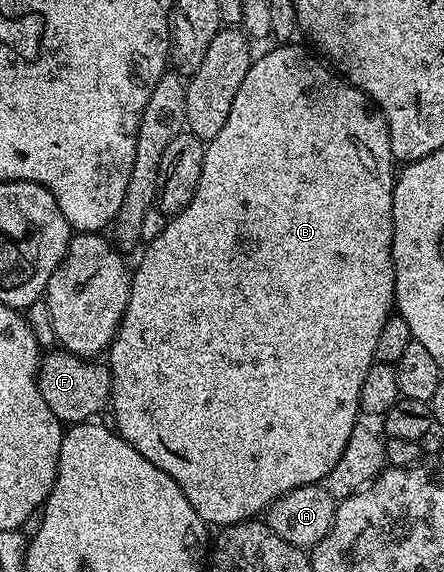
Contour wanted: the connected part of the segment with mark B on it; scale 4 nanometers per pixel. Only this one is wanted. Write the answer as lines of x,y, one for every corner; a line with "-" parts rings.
285,44
285,45
282,45
282,46
275,46
275,48
273,48
273,50
265,50
265,51
263,51
263,53
261,53
261,54
260,54
260,55
259,55
259,57
257,57
257,58
256,58
256,59
255,59
255,61
253,61
253,63
252,63
252,66
251,66
251,67
250,67
250,69
249,69
249,70
248,70
248,71
247,71
247,72
246,72
246,80
242,80
242,88
238,88
238,96
234,96
234,104
230,104
230,116
226,116
226,124
222,124
222,132
218,132
218,136
214,136
214,137
213,137
213,138
212,138
212,141
211,141
211,142
209,142
209,143
207,143
207,145
205,145
205,148
204,148
204,163
203,163
203,164
202,164
202,176
201,176
201,177
200,177
200,179
199,179
199,180
198,180
198,188
197,188
197,189
196,189
196,191
195,191
195,192
194,192
194,200
190,200
190,204
186,204
186,208
182,208
182,212
178,212
178,213
177,213
177,214
174,214
174,215
171,215
171,217
169,217
169,218
168,218
168,219
167,219
167,221
165,221
165,224
164,224
164,227
163,227
163,228
162,228
162,233
161,233
161,234
159,234
159,235
158,235
158,237
157,237
157,238
156,238
156,239
155,239
155,240
154,240
154,241
152,241
152,242
150,242
150,243
147,243
147,245
145,245
145,246
144,246
144,247
143,247
143,249
144,249
144,255
142,255
142,256
141,256
141,258
140,258
140,263
138,263
138,264
137,264
137,266
134,266
134,269
133,269
133,270
132,270
132,271
131,271
131,274
130,274
130,285
129,285
129,288
128,288
128,303
127,303
127,304
126,304
126,312
125,312
125,313
124,313
124,319
122,319
122,320
121,320
121,321
120,321
120,328
119,328
119,330
117,330
117,331
116,331
116,337
115,337
115,338
113,338
113,339
112,339
112,345
111,345
111,346
109,346
109,347
108,347
108,349
107,349
107,351
106,351
106,365
107,365
107,367
108,367
108,369
109,369
109,370
110,370
110,371
111,371
111,373
112,373
112,392
111,392
111,399
110,399
110,411
111,411
111,410
112,410
112,414
113,414
113,416
114,416
114,417
116,417
116,422
115,422
115,421
114,421
114,426
115,426
115,429
116,429
116,430
117,430
117,431
118,431
118,433
119,433
119,435
120,435
120,437
121,437
121,438
125,438
125,439
126,439
126,441
127,441
127,442
128,442
128,443
130,443
130,445
132,445
132,446
133,446
133,448
135,448
135,450
137,450
137,451
138,451
138,452
142,452
142,456
146,456
146,460
150,460
150,464
154,464
154,465
155,465
155,466
157,466
157,467
158,467
158,468
162,468
162,472
166,472
166,476
170,476
170,477
171,477
171,478
172,478
172,479
173,479
173,480
174,480
174,484
178,484
178,488
182,488
182,492
183,492
183,493
184,493
184,495
185,495
185,496
186,496
186,500
190,500
190,504
191,504
191,505
192,505
192,507
193,507
193,508
194,508
194,512
198,512
198,516
199,516
199,517
200,517
200,518
201,518
201,520
203,520
203,522
204,522
204,523
206,523
206,524
207,524
207,525
208,525
208,526
209,526
209,527
212,527
212,528
223,528
223,527
225,527
225,526
230,526
230,525
236,525
236,524
238,524
238,523
239,523
239,522
242,522
242,521
246,521
246,520
248,520
248,519
255,519
255,518
256,518
256,517
257,517
257,516
260,516
260,515
263,515
263,514
264,514
264,513
265,513
265,511
267,511
267,508
268,508
268,505
269,505
269,504
270,504
270,503
271,503
271,502
273,502
273,501
274,501
274,500
278,500
278,499
279,499
279,498
281,498
281,496
283,496
283,495
284,495
284,494
285,494
285,493
286,493
286,492
290,492
290,491
291,491
291,490
293,490
293,489
294,489
294,488
302,488
302,487
303,487
303,486
314,486
314,485
317,485
317,484
320,484
320,483
323,483
323,480
324,480
324,477
325,477
325,476
326,476
326,475
327,475
327,474
328,474
328,473
329,473
329,472
330,472
330,468
334,468
334,464
338,464
338,460
339,460
339,459
340,459
340,457
341,457
341,456
342,456
342,452
343,452
343,451
344,451
344,449
345,449
345,448
346,448
346,444
347,444
347,443
348,443
348,441
349,441
349,440
350,440
350,432
354,432
354,428
355,428
355,427
356,427
356,426
357,426
357,424
358,424
358,419
359,419
359,418
356,418
356,417
358,417
358,416
359,416
359,417
361,417
361,414
362,414
362,411
361,411
361,409
360,409
360,393
361,393
361,392
362,392
362,380
366,380
366,372
370,372
370,368
371,368
371,367
372,367
372,363
373,363
373,362
375,362
375,361
376,361
376,349
377,349
377,348
378,348
378,336
379,336
379,335
380,335
380,334
381,334
381,333
382,333
382,324
386,324
386,320
387,320
387,319
388,319
388,318
390,318
390,317
393,317
393,314
394,314
394,303
395,303
395,300
396,300
396,269
394,269
394,268
393,268
393,267
392,267
392,190
391,190
391,189
390,189
390,187
388,187
388,174
389,174
389,173
390,173
390,172
391,172
391,171
392,171
392,170
393,170
393,169
394,169
394,159
393,159
393,156
392,156
392,141
391,141
391,140
390,140
390,136
389,136
389,135
388,135
388,121
387,121
387,120
385,120
385,119
384,119
384,116
378,116
378,112
374,112
374,108
373,108
373,110
370,110
370,108
368,108
368,106
369,106
369,105
370,105
370,104
366,104
366,102
364,102
364,100
362,100
362,98
360,98
360,96
358,96
358,92
352,92
352,86
351,86
351,88
346,88
346,80
345,80
345,79
344,79
344,78
343,78
343,77
341,77
341,75
340,75
340,74
339,74
339,73
336,73
336,72
333,72
333,71
332,71
332,70
331,70
331,69
329,69
329,67
328,67
328,66
327,66
327,65
325,65
325,63
324,63
324,62
323,62
323,61
321,61
321,59
320,59
320,58
319,58
319,57
317,57
317,55
316,55
316,54
315,54
315,53
312,53
312,54
313,54
313,55
312,55
312,54
307,54
307,52
306,52
306,51
304,51
304,50
303,50
303,48
302,48
302,47
300,47
300,46
292,46
292,45
293,45
293,44

